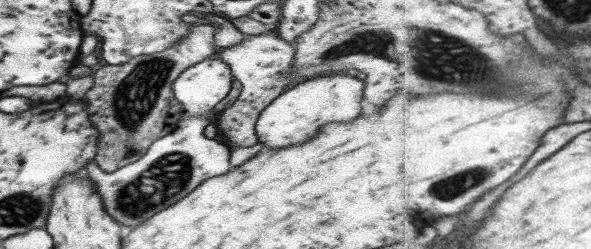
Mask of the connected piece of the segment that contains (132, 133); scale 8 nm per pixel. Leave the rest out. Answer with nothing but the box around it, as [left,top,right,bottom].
[83,23,217,173]

